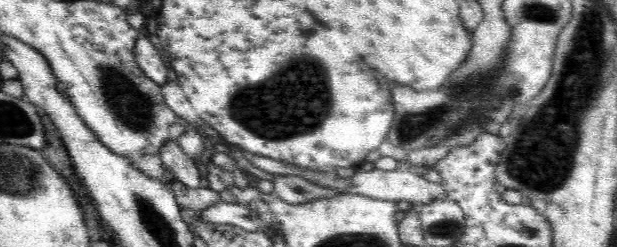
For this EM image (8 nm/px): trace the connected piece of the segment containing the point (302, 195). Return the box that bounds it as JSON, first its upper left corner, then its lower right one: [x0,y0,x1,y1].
[272,174,339,205]

